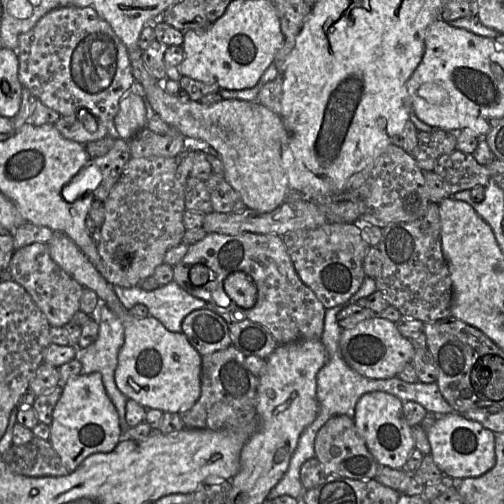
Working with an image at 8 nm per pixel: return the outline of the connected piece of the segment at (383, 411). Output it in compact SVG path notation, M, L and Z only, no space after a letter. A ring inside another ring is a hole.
M386 392L367 393L356 404L353 422L379 466L403 469L415 451L412 427L404 417L402 405L402 401Z

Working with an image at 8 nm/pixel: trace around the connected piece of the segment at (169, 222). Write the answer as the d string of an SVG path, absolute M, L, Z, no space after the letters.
M186 150L178 157L131 157L120 178L103 201L105 219L100 226L97 250L103 263L102 276L112 285L131 288L138 286L164 262L168 250L183 242L186 228L183 222L185 189L192 167L193 150Z

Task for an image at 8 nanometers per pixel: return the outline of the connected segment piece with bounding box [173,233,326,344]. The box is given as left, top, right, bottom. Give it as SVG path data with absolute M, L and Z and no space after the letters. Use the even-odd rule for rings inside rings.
M207 233L202 240L189 246L187 254L173 267L173 270L173 281L187 293L233 311L230 315L235 318L235 311L241 313L238 314L237 321L246 318L264 326L278 344L322 338L326 308L299 278L282 236ZM232 272L243 272L254 281L257 301L253 307L240 308L226 294L223 282Z

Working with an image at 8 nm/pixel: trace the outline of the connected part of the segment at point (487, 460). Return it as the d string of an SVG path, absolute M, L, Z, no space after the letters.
M460 413L439 416L426 434L433 461L444 475L454 480L479 477L495 466L496 434L478 422L466 419Z

